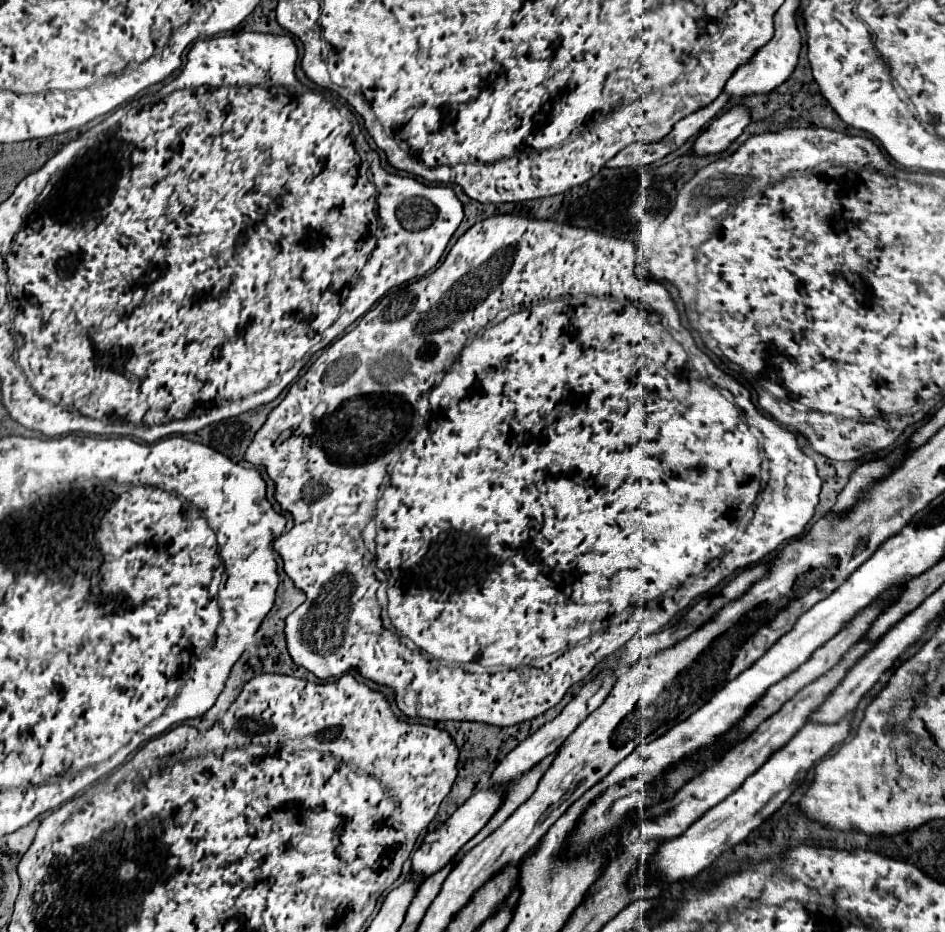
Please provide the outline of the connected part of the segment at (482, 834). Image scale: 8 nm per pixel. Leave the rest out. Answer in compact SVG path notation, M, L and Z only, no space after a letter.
M553 755L545 757L537 767L533 767L533 771L525 773L521 779L517 779L517 787L513 787L513 791L509 791L509 799L505 799L505 807L501 807L501 811L497 811L497 815L493 815L493 819L489 821L489 827L485 827L485 831L479 831L469 843L465 843L465 847L461 847L461 851L455 855L455 861L461 861L461 857L473 849L477 843L481 843L489 833L493 833L499 825L503 825L503 821L521 805L525 803L525 799L529 799L529 795L533 793L533 787L537 787L537 779L541 779L545 767L553 763Z

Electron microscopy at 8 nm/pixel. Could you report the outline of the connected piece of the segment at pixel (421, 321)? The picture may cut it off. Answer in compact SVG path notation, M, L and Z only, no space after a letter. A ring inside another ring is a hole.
M493 215L493 217L489 217L489 219L483 219L483 221L479 221L479 223L475 223L475 225L473 225L473 227L471 227L471 229L469 229L469 231L465 231L465 233L463 233L463 235L461 235L461 237L459 237L459 239L457 239L457 243L455 243L455 245L453 245L453 247L451 247L451 249L449 249L449 253L447 253L447 255L445 255L445 261L443 261L443 263L441 263L441 265L439 265L439 267L437 267L437 269L435 269L435 271L433 271L433 273L427 273L427 275L425 275L425 277L421 277L421 279L417 279L417 281L413 281L413 283L409 283L409 285L405 285L405 287L401 287L401 289L399 289L399 291L395 291L395 293L389 293L389 295L385 295L385 297L383 297L383 299L381 299L381 301L379 301L379 303L377 303L377 305L375 305L375 307L373 307L373 309L369 309L369 311L367 311L367 313L365 313L365 315L363 315L363 319L361 319L361 321L359 321L359 325L357 325L357 327L355 327L355 329L351 329L351 331L349 331L349 333L345 333L345 335L343 335L343 337L339 337L339 339L337 339L337 341L335 341L335 343L333 343L333 345L331 345L331 347L327 347L327 349L325 349L325 351L323 351L323 353L321 353L321 357L319 357L319 359L317 359L317 361L315 361L315 363L313 363L313 365L311 365L311 367L309 367L309 369L307 369L307 373L305 373L305 375L303 375L303 377L299 377L299 379L297 379L297 381L295 381L295 385L291 385L291 389L289 389L289 391L287 391L287 395L285 395L285 399L283 399L283 401L281 401L281 403L279 403L279 405L277 405L277 407L275 407L275 409L273 409L273 411L271 411L271 413L269 413L269 417L267 417L267 421L265 421L265 425L263 425L263 427L261 427L261 429L259 429L259 431L257 431L257 435L255 435L255 439L253 439L253 443L251 443L251 445L249 445L249 449L247 449L247 453L245 453L245 459L247 459L247 461L249 461L249 463L253 463L253 465L261 465L261 467L265 467L265 469L267 469L267 475L269 475L269 477L271 477L271 479L273 479L273 481L275 481L275 499L277 499L277 501L279 501L279 505L281 505L281 507L283 507L283 509L285 509L285 511L289 511L289 513L293 513L293 517L295 517L295 527L293 527L293 529L291 529L291 531L289 531L289 533L287 533L287 535L281 535L281 537L279 537L279 539L277 539L277 541L275 541L275 549L277 549L277 553L279 553L279 555L281 555L281 557L283 557L283 561L285 561L285 573L287 573L287 575L289 575L289 577L291 577L291 579L293 579L293 583L295 583L295 585L297 585L297 587L299 587L299 589L303 589L303 591L305 591L305 593L307 593L307 601L305 601L305 603L303 603L303 605L301 605L301 607L297 607L297 609L295 609L295 611L293 611L293 615L289 615L289 619L287 619L287 625L285 625L285 635L287 635L287 649L289 649L289 655L291 655L291 657L293 657L293 661L295 661L295 663L297 663L297 665L303 665L303 667L305 667L305 669L309 669L309 671L311 671L311 673L313 673L313 675L317 675L317 677L319 677L319 679L329 679L329 677L339 677L339 675L343 675L343 673L347 673L347 671L351 671L351 669L357 669L357 671L359 671L359 673L361 673L361 675L363 675L363 677L365 677L365 679L371 679L371 681L375 681L375 683L381 683L381 685L387 685L387 687L391 687L391 689L393 689L393 691L395 691L395 701L397 701L397 707L399 707L399 709L401 709L401 711L403 711L403 713L405 713L405 715L407 715L407 717L423 717L423 719L433 719L433 721L481 721L481 723L489 723L489 725L499 725L499 727L509 727L509 725L515 725L515 723L521 723L521 721L527 721L527 719L533 719L533 717L537 717L537 715L541 715L541 713L545 713L545 711L547 711L547 709L551 709L551 707L555 707L555 705L557 705L557 703L559 703L559 701L561 701L561 699L563 699L563 695L565 695L565 691L567 691L567 689L569 689L569 687L571 687L571 685L575 685L575 683L579 683L579 681L581 681L581 679L583 679L583 677L587 677L587 675L589 675L589 673L591 673L591 671L593 671L593 669L595 669L595 665L597 665L597 663L599 663L599 661L601 661L601 659L605 659L605 657L607 657L607 655L611 655L611 653L613 653L613 651L617 651L617 649L619 649L619 647L621 647L621 645L624 645L624 644L626 644L626 642L628 642L628 641L629 641L629 640L630 640L630 639L631 639L631 638L632 638L632 637L633 637L633 636L634 636L634 635L635 635L635 634L636 634L636 633L637 633L637 632L638 632L638 630L639 630L639 628L640 628L640 625L641 625L641 624L642 624L642 622L643 622L643 621L646 621L646 618L648 618L648 617L649 617L649 618L653 618L653 620L654 620L654 625L653 625L653 630L654 630L654 631L652 631L652 633L654 633L654 632L658 632L658 631L660 631L660 630L661 630L661 628L662 628L662 627L663 627L663 626L665 626L665 625L666 625L666 624L668 624L668 623L669 623L669 619L671 619L671 617L673 617L673 615L675 615L675 613L679 613L679 611L681 611L681 609L685 609L685 607L687 607L687 605L689 605L689 603L691 603L691 601L693 601L693 599L695 599L695 597L697 597L697 595L703 595L703 593L707 593L707 591L711 591L711 589L713 589L713 587L715 587L715 585L717 585L717 583L719 583L719 581L721 581L721 579L725 579L725 577L729 577L729 575L733 575L733 573L735 573L735 571L737 571L737 569L743 569L743 567L747 567L747 565L749 565L749 563L755 563L755 561L759 561L759 559L763 559L763 557L765 557L765 555L769 555L769 553L771 553L771 551L775 551L775 549L779 549L779 547L781 547L781 545L783 545L783 543L785 543L785 541L789 541L789 539L795 539L795 537L797 537L797 535L801 535L801 533L803 533L803 529L805 529L805 525L807 525L807 523L809 523L809 519L811 519L811 517L813 517L813 513L815 513L815 507L817 507L817 503L819 503L819 491L821 491L821 479L819 479L819 475L817 475L817 469L815 469L815 461L813 461L813 459L811 459L811 457L807 457L807 455L805 455L805 453L803 453L803 451L801 451L801 449L799 449L799 447L797 447L797 443L793 443L793 441L791 441L791 437L789 437L789 445L779 445L779 443L777 443L777 433L791 433L791 431L787 431L787 429L783 429L783 427L781 427L781 425L779 425L779 423L775 423L775 421L773 421L773 419L767 419L767 417L763 417L763 415L761 415L761 413L759 413L759 411L757 411L757 407L755 407L755 405L753 405L753 403L751 403L751 395L749 395L749 391L747 391L747 389L745 389L745 387L743 387L743 385L741 385L741 383L737 383L737 381L735 381L735 379L733 379L733 377L731 377L731 375L727 375L727 373L723 373L723 371L721 371L721 369L719 369L719 367L717 367L717 365L713 365L713 361L711 361L711 359L709 359L709 357L707 357L707 355L705 355L705 353L703 353L703 351L699 351L699 349L697 349L697 347L695 347L695 343L693 343L693 337L691 337L691 333L689 333L689 331L687 331L687 329L685 329L685 327L683 327L683 325L682 325L682 324L681 324L681 320L680 320L680 315L679 315L679 312L678 312L678 310L677 310L677 309L675 309L675 303L673 303L673 299L671 299L671 297L669 297L669 291L667 291L667 289L665 289L665 287L663 287L663 285L661 285L661 283L657 283L657 281L655 281L655 280L653 280L653 279L639 279L639 277L637 277L637 275L635 275L635 245L633 245L633 243L631 243L631 241L621 241L621 239L613 239L613 237L607 237L607 235L601 235L601 233L597 233L597 231L587 231L587 229L579 229L579 227L569 227L569 225L563 225L563 223L555 223L555 221L541 221L541 219L527 219L527 217L517 217L517 215ZM501 311L509 311L509 313L511 313L511 315L507 315L507 317L505 317L505 319L503 319L503 321L499 321L499 323L495 323L495 325L493 325L493 321L495 321L495 319L497 319L497 317L499 317L499 313L501 313ZM393 383L403 383L403 393L393 393ZM427 401L429 401L429 403L431 403L431 407L429 407L429 413L427 413L427 417L425 417L425 427L423 427L423 429L421 429L421 431L419 431L419 427L421 427L421 425L423 425L423 407L421 407L421 403L427 403ZM395 455L401 455L401 459L399 459L399 461L397 461L397 465L395 465L395 467L393 467L393 473L391 473L391 481L389 481L389 485L387 485L387 489L385 489L385 493L383 493L383 499L380 499L380 495L379 495L379 493L380 493L380 492L379 492L379 487L381 487L381 483L383 483L383 481L385 481L385 475L387 475L387 465L389 465L389 463L391 463L391 459L393 459L393 457L395 457ZM376 509L377 509L377 528L376 528L376 522L375 522L375 520L372 520L372 521L371 521L371 517L373 517L373 516L374 516L374 513L375 513L375 511L376 511ZM747 509L751 509L751 510L753 510L753 512L754 512L754 515L753 515L753 519L751 519L751 521L749 521L749 525L747 525L747 531L745 531L745 533L743 533L743 537L741 537L741 539L739 539L739 541L733 541L733 539L735 539L735 533L737 533L737 523L739 523L739 519L741 519L741 515L743 515L743 513L745 513L745 511L747 511ZM376 534L377 534L377 567L379 567L379 569L381 569L381 571L385 571L385 575L387 575L387 581L389 581L389 589L387 589L387 588L388 588L388 582L387 582L387 581L384 581L384 582L382 582L382 584L381 584L381 581L379 581L379 579L377 579L377 577L375 577L375 571L377 571L377 567L375 567L375 559L373 559L373 555L371 555L371 553L373 553L373 554L374 554L374 553L375 553L375 550L376 550L376 543L375 543L375 541L374 541L374 540L373 540L373 539L375 539L375 536L376 536ZM391 621L393 621L393 625L395 625L395 629L397 629L397 633L399 633L399 635L411 635L411 639L413 639L413 641L415 641L415 644L414 644L414 642L413 642L413 641L411 641L411 640L410 640L410 639L407 639L407 638L403 638L403 637L402 637L402 638L401 638L401 639L399 639L399 635L397 635L397 633L395 633L395 631L394 631L394 627L393 627L393 625L392 625L392 623L391 623ZM555 653L557 653L557 659L553 659L553 661L549 661L549 663L537 663L537 661L535 661L535 659L539 659L539 657L549 657L549 655L555 655ZM471 663L479 663L479 667L477 667L477 669L475 669L475 671L473 671L473 667L471 667L471 669L469 669L469 671L467 671L467 665L471 665Z

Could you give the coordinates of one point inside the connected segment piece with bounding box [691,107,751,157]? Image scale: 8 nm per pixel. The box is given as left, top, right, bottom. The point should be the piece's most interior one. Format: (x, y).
(717, 137)

